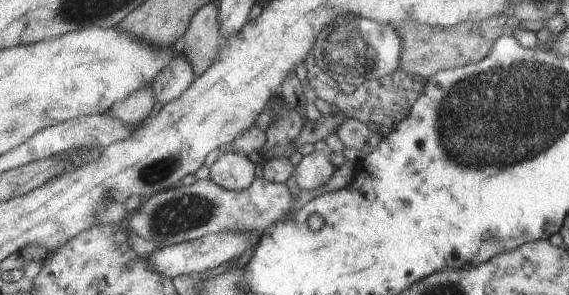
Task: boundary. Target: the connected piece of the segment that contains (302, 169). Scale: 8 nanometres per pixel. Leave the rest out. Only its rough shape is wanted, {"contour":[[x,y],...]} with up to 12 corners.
{"contour":[[327,149],[313,150],[293,171],[300,189],[317,189],[336,170]]}

